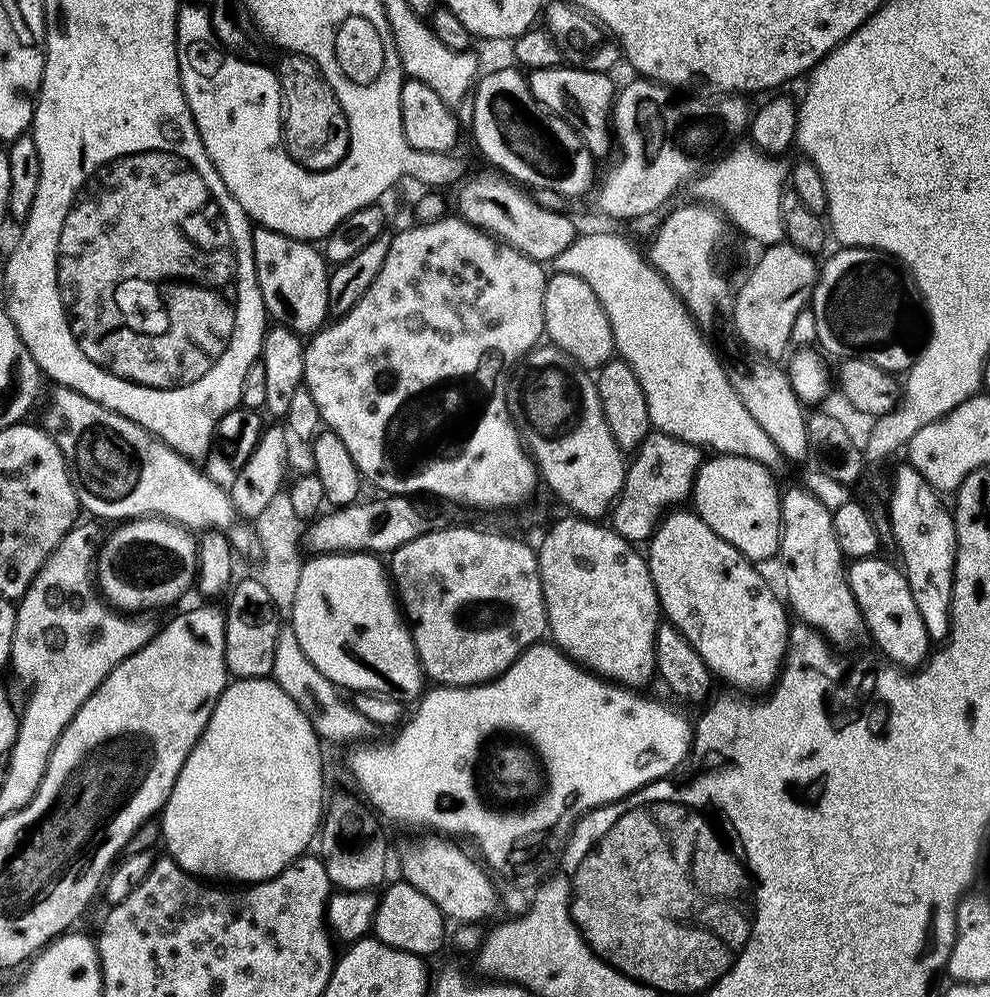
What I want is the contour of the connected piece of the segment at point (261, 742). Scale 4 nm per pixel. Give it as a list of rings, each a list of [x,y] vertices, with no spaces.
[[[271,678],[263,680],[233,679],[225,687],[218,698],[214,710],[210,714],[210,722],[200,735],[199,742],[190,750],[178,778],[174,782],[174,790],[165,802],[158,816],[162,844],[168,847],[167,855],[183,872],[197,878],[207,878],[212,882],[239,882],[241,885],[258,884],[262,880],[274,878],[286,866],[290,866],[299,856],[309,851],[308,843],[315,841],[325,813],[326,796],[324,798],[324,756],[320,753],[321,737],[316,735],[314,726],[308,716],[297,706],[294,698],[282,690]]]

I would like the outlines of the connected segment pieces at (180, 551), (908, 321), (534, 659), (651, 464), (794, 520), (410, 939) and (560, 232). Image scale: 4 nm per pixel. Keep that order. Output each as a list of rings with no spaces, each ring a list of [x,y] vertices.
[[[145,516],[127,522],[120,522],[115,525],[116,528],[104,540],[104,545],[99,545],[96,559],[94,561],[94,580],[98,585],[98,592],[101,597],[111,607],[119,610],[124,614],[140,614],[143,608],[164,608],[167,604],[172,604],[184,591],[193,587],[197,573],[197,537],[189,529],[184,528],[181,524],[176,524],[172,520],[165,520],[159,516]]]
[[[844,246],[839,250],[841,252],[834,253],[825,264],[822,264],[816,286],[812,289],[810,297],[810,309],[817,323],[819,347],[829,357],[832,355],[836,356],[835,358],[868,360],[874,366],[881,368],[883,372],[907,373],[922,347],[920,323],[923,325],[926,320],[925,313],[914,295],[914,284],[909,273],[895,256],[889,256],[878,248]]]
[[[548,642],[534,644],[521,652],[520,657],[505,672],[486,684],[474,684],[467,688],[436,686],[433,689],[433,692],[425,691],[419,697],[415,705],[416,713],[412,717],[409,715],[395,729],[397,732],[393,740],[384,740],[381,744],[360,742],[353,747],[356,749],[348,756],[348,772],[356,783],[355,791],[381,821],[389,820],[392,824],[405,824],[408,828],[424,828],[420,830],[431,830],[448,838],[465,836],[466,839],[473,840],[477,850],[481,852],[479,855],[483,863],[497,877],[505,876],[510,880],[508,882],[515,882],[520,886],[539,885],[553,871],[558,853],[563,849],[573,826],[581,816],[604,804],[612,804],[650,782],[671,777],[687,761],[688,753],[692,750],[694,728],[682,713],[675,712],[670,705],[663,704],[660,700],[640,696],[644,694],[639,691],[611,682],[605,683],[596,673],[580,667],[574,660],[569,660],[559,648]]]
[[[663,432],[649,434],[631,457],[624,474],[624,488],[610,509],[612,531],[633,546],[643,545],[656,531],[665,513],[691,497],[692,483],[702,463],[700,452],[697,445],[675,440]]]
[[[807,487],[783,489],[778,553],[780,568],[784,571],[783,595],[791,611],[795,615],[797,612],[803,623],[818,629],[829,644],[837,649],[852,648],[860,639],[865,639],[864,615],[848,586],[846,557],[834,534],[832,513]]]
[[[403,882],[390,884],[379,893],[380,901],[372,923],[375,939],[383,944],[389,944],[391,948],[397,948],[421,958],[429,958],[428,956],[434,955],[444,944],[446,918],[440,913],[438,906],[430,902],[426,894],[414,890],[414,886]]]
[[[484,176],[481,180],[468,178],[459,185],[461,188],[456,196],[455,211],[465,224],[473,224],[537,262],[551,262],[558,254],[562,254],[562,250],[566,250],[566,246],[575,242],[578,229],[568,214],[546,210],[515,183],[499,179],[495,180],[492,176]]]

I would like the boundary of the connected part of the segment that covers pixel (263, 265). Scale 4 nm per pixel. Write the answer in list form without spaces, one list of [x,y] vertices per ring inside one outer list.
[[[259,226],[252,230],[254,270],[262,294],[265,313],[283,322],[297,334],[315,334],[325,327],[328,313],[329,265],[315,243],[295,240]]]

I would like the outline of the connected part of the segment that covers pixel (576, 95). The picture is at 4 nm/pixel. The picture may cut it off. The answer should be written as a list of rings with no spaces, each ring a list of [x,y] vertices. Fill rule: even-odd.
[[[557,66],[555,68],[538,68],[527,77],[528,88],[539,104],[543,104],[549,112],[567,113],[568,100],[572,100],[572,108],[576,111],[575,123],[582,133],[584,145],[592,151],[593,157],[601,158],[614,144],[614,133],[610,127],[614,88],[608,72],[589,72],[586,68],[575,66]]]

